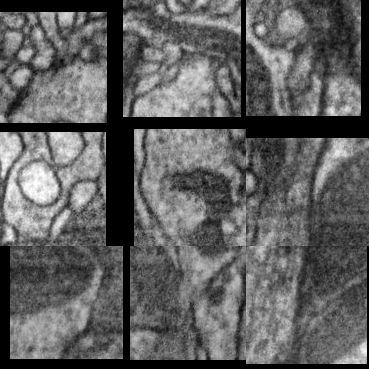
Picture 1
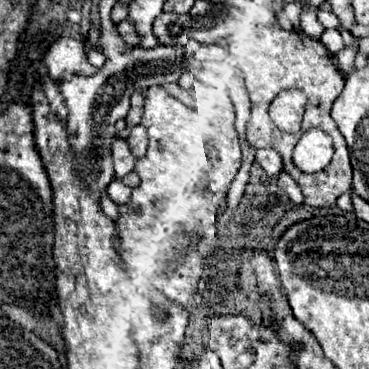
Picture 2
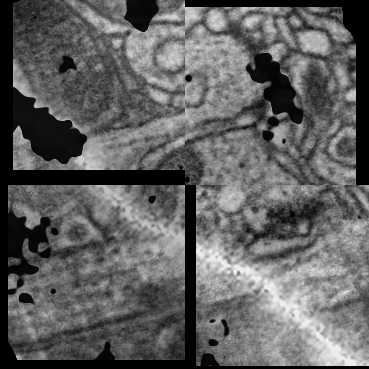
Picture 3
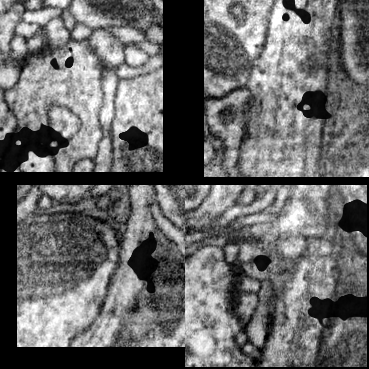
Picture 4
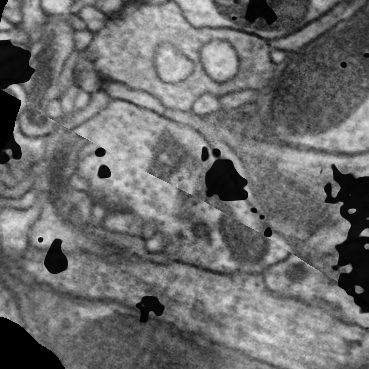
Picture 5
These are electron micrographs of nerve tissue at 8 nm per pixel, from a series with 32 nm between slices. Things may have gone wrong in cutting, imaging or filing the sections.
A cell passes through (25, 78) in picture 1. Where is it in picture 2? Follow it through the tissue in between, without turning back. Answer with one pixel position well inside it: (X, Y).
(331, 38)

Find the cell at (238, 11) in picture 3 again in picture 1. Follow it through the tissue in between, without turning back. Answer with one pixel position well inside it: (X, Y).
(11, 39)

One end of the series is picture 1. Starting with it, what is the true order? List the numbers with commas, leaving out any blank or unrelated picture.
1, 2, 5, 4, 3

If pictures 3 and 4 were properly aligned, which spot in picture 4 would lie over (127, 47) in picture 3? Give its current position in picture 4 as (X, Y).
(53, 193)

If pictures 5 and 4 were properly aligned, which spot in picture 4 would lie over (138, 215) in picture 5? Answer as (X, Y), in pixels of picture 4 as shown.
(229, 322)

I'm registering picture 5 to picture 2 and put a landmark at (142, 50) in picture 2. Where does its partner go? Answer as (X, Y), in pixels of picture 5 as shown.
(41, 156)

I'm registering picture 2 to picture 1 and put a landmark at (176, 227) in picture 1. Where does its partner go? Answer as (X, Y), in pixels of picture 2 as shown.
(205, 229)

